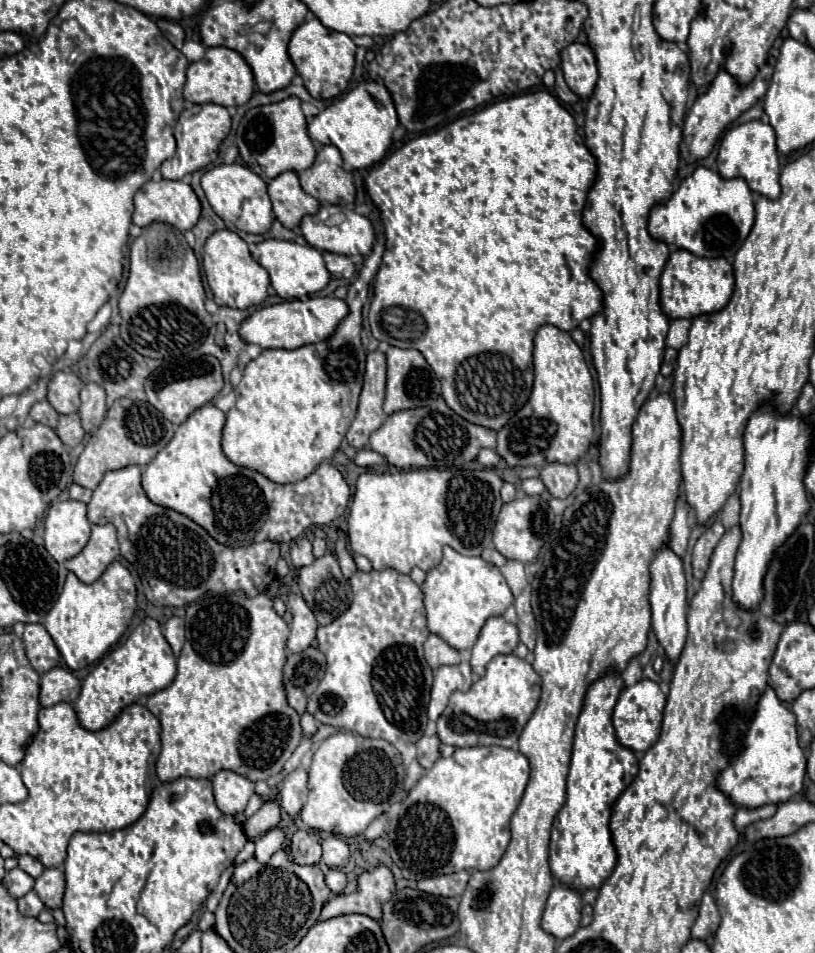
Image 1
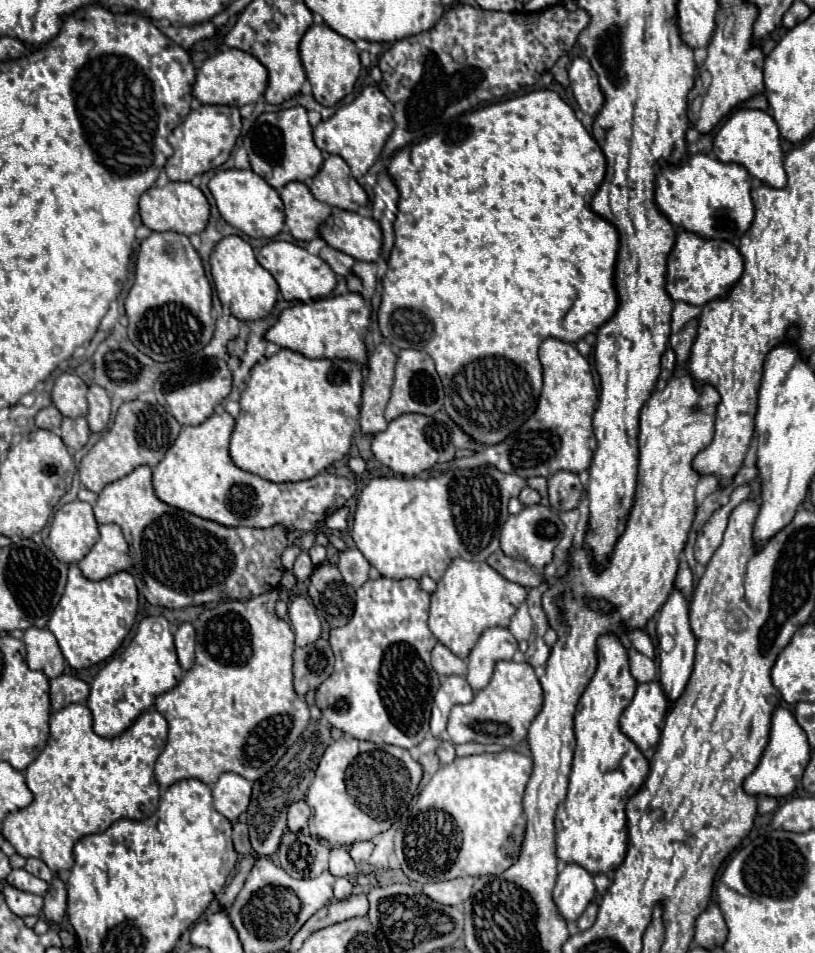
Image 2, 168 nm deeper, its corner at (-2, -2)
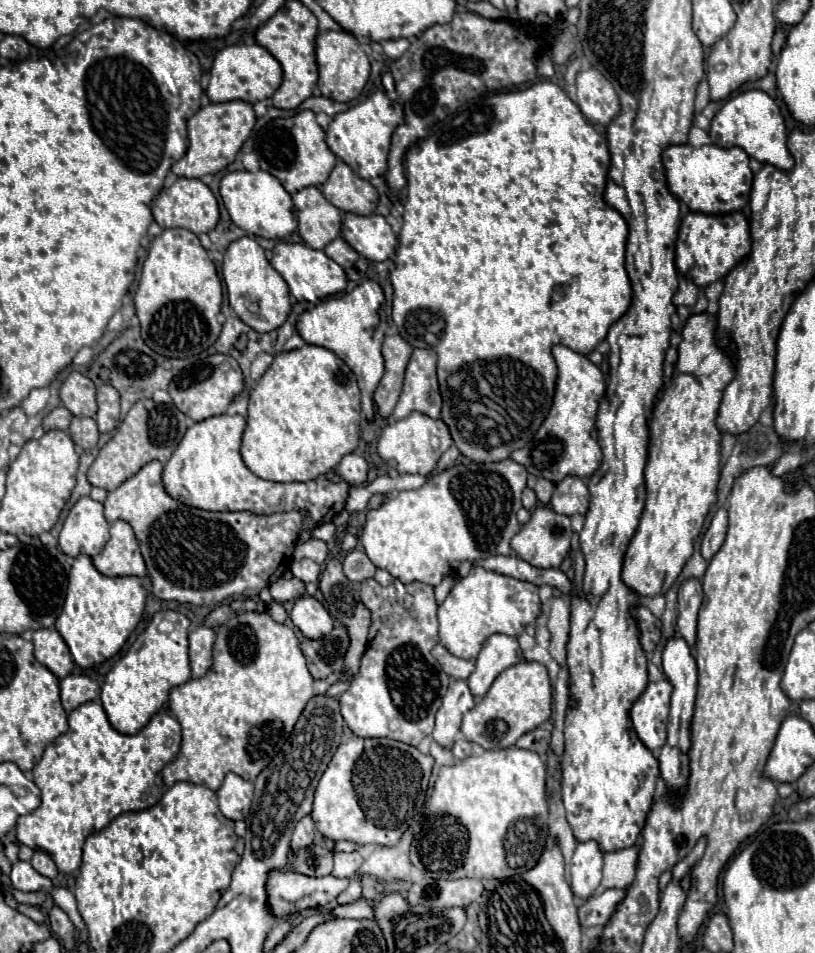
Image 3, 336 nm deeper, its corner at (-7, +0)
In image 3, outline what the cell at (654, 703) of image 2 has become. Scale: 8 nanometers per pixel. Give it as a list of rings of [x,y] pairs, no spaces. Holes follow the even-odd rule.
[[[668,680],[654,684],[650,682],[632,706],[630,718],[634,730],[638,738],[644,742],[644,746],[650,750],[664,746],[670,694],[672,694],[672,686],[668,684]]]

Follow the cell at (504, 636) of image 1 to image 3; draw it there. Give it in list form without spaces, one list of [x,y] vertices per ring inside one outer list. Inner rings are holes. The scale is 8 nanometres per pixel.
[[[492,634],[484,644],[476,658],[476,668],[468,678],[468,686],[474,698],[482,698],[496,676],[512,664],[522,660],[522,648],[516,638],[506,634]]]

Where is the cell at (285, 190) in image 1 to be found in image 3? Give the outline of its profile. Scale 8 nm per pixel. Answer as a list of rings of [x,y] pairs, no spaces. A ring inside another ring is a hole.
[[[318,188],[298,190],[292,194],[292,202],[298,216],[298,234],[308,246],[322,250],[340,234],[340,210]]]

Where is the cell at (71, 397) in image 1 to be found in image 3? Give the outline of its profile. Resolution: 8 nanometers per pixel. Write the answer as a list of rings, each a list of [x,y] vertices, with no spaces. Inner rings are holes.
[[[80,372],[68,374],[68,378],[60,386],[60,400],[74,416],[94,416],[96,414],[94,382]]]

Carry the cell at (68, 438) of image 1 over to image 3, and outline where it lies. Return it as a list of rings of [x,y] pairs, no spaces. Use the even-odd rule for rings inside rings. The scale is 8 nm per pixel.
[[[72,418],[72,424],[68,428],[74,444],[82,450],[90,450],[96,446],[98,442],[98,428],[96,428],[96,420],[94,418]]]

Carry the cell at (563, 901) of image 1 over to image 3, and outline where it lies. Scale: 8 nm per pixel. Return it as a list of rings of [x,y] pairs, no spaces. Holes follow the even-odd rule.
[[[580,842],[570,862],[570,888],[576,898],[588,900],[602,880],[602,852],[596,842]]]

